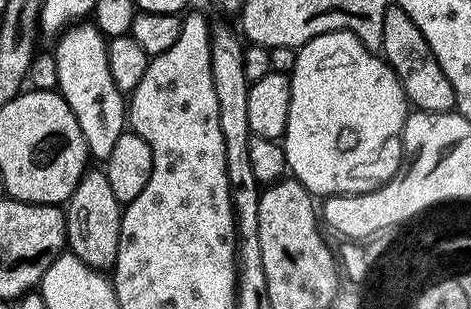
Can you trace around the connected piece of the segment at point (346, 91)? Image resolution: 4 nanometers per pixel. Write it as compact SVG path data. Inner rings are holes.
M329 32L328 34L320 34L316 38L312 38L308 43L303 44L297 49L298 57L296 58L296 66L293 72L289 73L290 78L290 109L288 110L288 122L286 123L286 134L284 137L284 149L286 154L286 165L292 173L293 179L309 190L311 194L318 198L327 196L349 196L359 192L371 191L372 184L362 180L362 176L358 171L366 168L378 155L382 152L382 147L389 142L390 139L397 137L401 133L408 115L408 101L404 90L400 86L400 82L396 78L394 71L386 65L385 59L381 55L369 52L351 32Z

